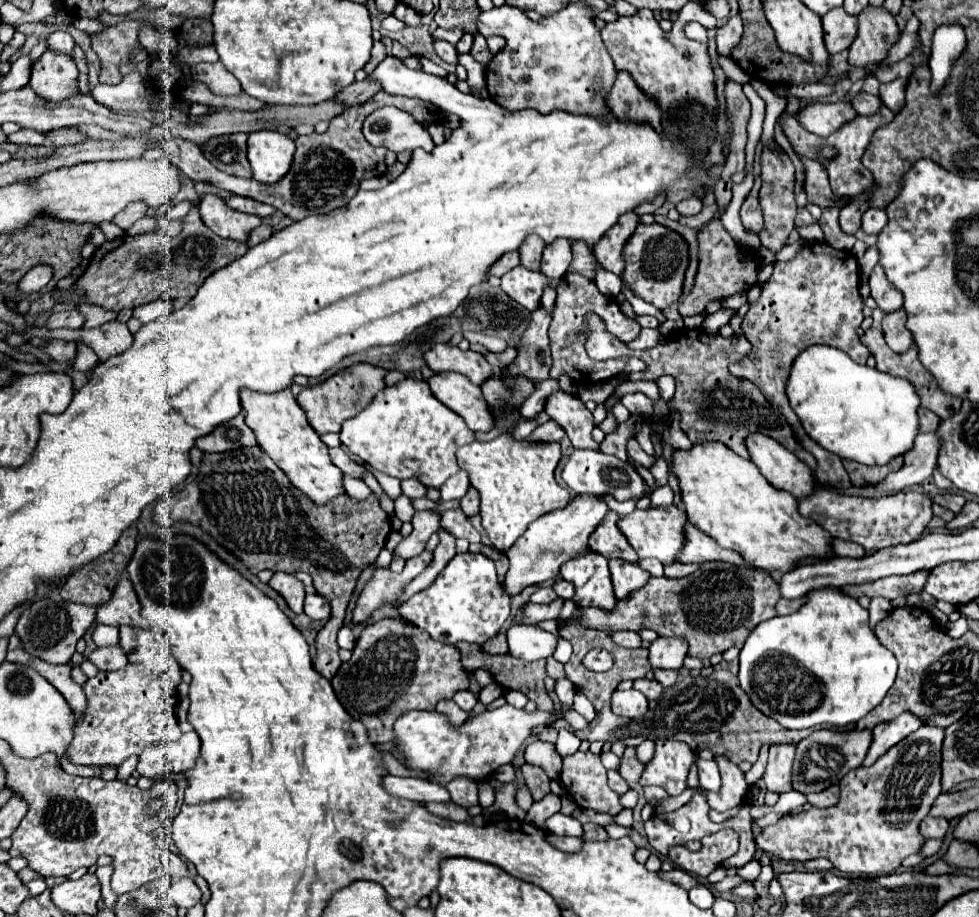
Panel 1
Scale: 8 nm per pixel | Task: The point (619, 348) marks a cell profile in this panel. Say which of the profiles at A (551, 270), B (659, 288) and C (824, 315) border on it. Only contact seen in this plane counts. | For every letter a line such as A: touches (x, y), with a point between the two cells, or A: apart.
A: apart
B: apart
C: touches (784, 418)

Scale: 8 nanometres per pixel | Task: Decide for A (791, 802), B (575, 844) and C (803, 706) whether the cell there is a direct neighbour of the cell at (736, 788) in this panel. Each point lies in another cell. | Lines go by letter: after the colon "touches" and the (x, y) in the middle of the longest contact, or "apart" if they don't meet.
A: apart
B: apart
C: apart

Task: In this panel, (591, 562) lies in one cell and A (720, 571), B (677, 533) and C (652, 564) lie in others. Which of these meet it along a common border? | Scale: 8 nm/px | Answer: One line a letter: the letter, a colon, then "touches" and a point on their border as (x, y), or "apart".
A: touches (600, 607)
B: apart
C: apart

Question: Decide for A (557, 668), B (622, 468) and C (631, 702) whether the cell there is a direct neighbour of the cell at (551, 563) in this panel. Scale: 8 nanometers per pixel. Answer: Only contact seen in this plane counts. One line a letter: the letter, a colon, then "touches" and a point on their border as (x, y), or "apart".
A: apart
B: touches (590, 493)
C: apart

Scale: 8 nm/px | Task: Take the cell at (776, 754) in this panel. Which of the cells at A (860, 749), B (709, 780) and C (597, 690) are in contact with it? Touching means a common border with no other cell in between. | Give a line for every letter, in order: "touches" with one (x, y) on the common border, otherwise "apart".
A: touches (792, 767)
B: apart
C: touches (783, 743)

